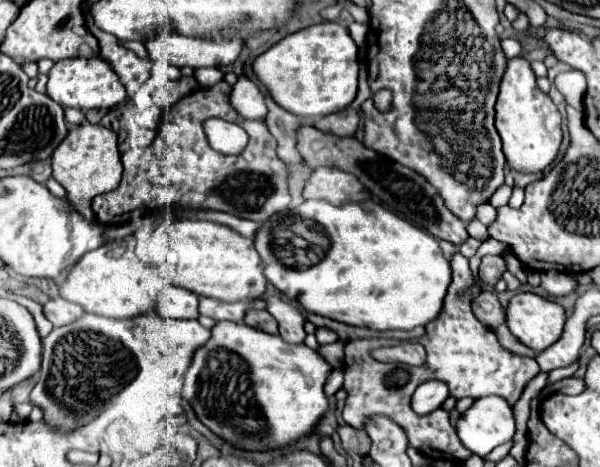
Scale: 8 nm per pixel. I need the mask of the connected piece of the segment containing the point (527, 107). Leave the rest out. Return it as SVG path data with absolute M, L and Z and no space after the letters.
M522 57L508 61L496 101L496 129L502 137L502 151L512 169L522 173L542 173L558 155L562 141L562 117L548 95L536 85L536 75L530 63Z

